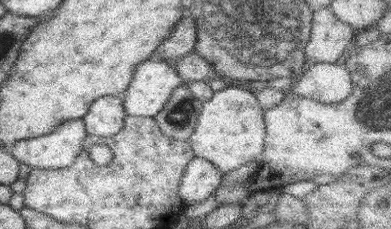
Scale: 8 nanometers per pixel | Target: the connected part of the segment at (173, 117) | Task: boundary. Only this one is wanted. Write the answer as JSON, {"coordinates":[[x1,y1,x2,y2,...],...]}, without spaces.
{"coordinates":[[185,83,171,92,165,106,153,119,163,134,173,139,189,141,201,109,202,101,193,97]]}

